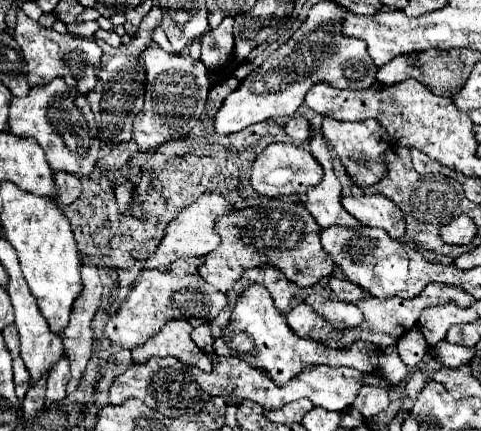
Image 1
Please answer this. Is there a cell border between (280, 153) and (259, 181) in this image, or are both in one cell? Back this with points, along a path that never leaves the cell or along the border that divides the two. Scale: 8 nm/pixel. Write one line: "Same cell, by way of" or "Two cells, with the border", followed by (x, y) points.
Same cell, by way of (267, 166)

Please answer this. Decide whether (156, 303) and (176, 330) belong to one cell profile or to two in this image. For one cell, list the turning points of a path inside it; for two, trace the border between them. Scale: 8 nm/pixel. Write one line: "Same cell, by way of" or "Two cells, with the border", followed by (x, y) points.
Two cells, with the border (131, 350), (136, 349), (139, 345), (144, 345), (149, 339), (158, 335), (159, 331), (162, 331), (168, 322), (174, 320), (188, 321), (194, 328)

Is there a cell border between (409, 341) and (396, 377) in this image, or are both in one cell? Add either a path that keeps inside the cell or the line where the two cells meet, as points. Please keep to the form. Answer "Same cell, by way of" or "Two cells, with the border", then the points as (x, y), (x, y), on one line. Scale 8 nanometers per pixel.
Two cells, with the border (395, 346), (402, 361), (408, 367)

